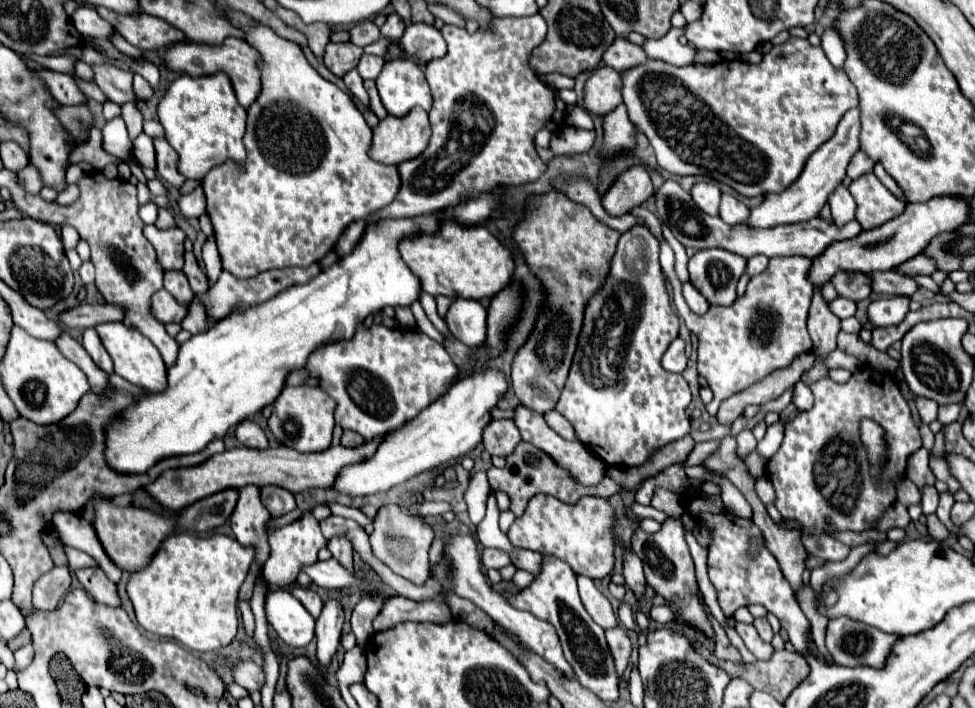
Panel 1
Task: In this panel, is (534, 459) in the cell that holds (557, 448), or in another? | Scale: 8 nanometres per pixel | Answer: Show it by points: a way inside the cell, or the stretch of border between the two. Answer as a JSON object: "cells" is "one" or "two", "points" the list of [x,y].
{"cells":"two","points":[[522,441],[533,443],[533,446],[544,450],[558,465],[566,468],[575,477],[575,480],[582,485],[594,486],[599,484],[605,472]]}

